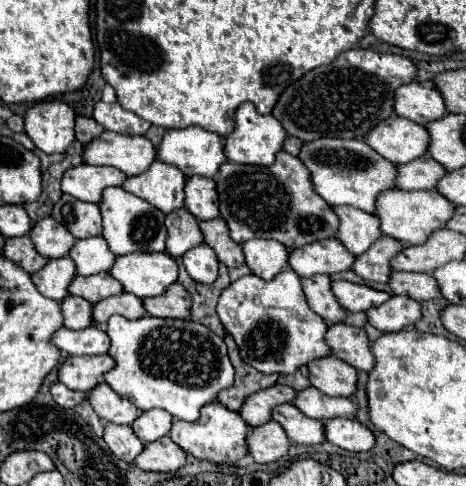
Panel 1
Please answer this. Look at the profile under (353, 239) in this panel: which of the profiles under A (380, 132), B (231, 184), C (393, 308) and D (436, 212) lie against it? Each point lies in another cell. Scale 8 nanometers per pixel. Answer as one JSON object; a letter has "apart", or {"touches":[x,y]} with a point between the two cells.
{"A":"apart","B":{"touches":[338,220]},"C":"apart","D":{"touches":[378,222]}}

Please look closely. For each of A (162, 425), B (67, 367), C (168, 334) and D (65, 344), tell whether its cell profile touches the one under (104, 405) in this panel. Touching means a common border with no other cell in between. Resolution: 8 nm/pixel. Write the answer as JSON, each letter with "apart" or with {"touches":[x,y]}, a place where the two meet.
{"A":{"touches":[135,417]},"B":{"touches":[95,386]},"C":{"touches":[121,395]},"D":"apart"}

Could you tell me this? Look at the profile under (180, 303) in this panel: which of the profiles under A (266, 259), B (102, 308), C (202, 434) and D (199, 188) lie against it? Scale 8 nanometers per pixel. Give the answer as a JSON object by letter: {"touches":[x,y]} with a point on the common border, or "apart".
{"A":"apart","B":{"touches":[143,305]},"C":"apart","D":"apart"}

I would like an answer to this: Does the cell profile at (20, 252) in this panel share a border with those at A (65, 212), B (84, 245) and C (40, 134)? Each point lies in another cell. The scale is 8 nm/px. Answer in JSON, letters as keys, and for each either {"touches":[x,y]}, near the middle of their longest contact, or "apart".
{"A":"apart","B":"apart","C":"apart"}

